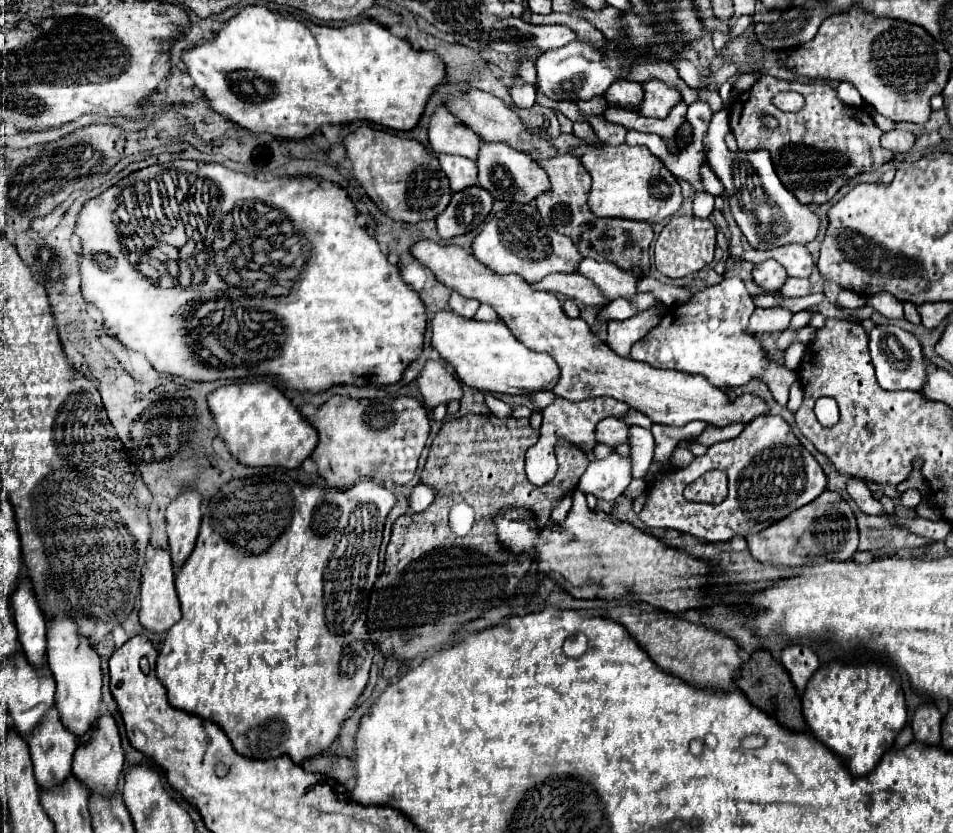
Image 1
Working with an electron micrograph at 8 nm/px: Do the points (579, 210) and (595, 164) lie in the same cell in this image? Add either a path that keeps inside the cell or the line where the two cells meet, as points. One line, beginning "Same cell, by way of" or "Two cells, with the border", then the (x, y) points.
Two cells, with the border (580, 158), (581, 165), (585, 167), (592, 179), (588, 204), (591, 211), (597, 217), (632, 219), (633, 221), (646, 221), (652, 224)

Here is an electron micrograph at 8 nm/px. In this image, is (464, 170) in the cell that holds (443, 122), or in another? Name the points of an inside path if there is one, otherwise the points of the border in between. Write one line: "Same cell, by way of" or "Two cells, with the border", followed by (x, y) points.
Two cells, with the border (437, 155), (460, 155), (461, 157), (467, 157), (467, 159), (472, 159), (473, 161), (476, 161)

